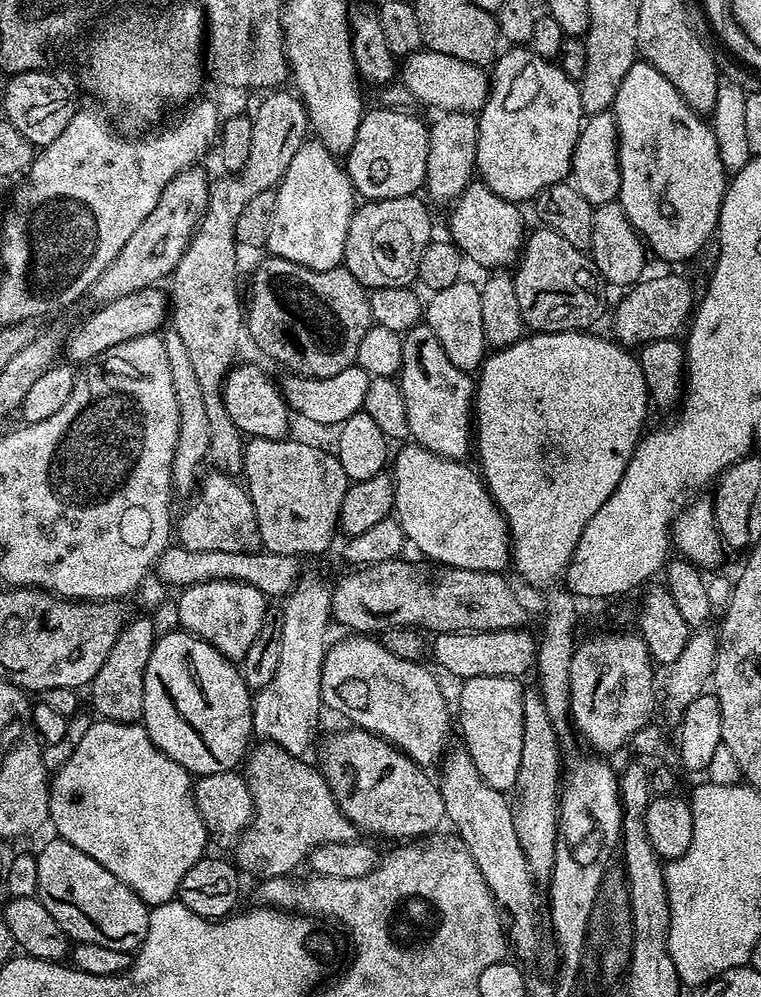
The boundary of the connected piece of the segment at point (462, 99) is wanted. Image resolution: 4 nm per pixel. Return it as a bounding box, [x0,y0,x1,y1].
[398,50,490,113]

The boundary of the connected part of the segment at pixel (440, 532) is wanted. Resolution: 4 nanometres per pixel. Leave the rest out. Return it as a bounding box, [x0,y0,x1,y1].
[390,442,506,568]

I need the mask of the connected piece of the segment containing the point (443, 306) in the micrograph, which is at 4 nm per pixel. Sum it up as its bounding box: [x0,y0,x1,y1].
[423,278,486,374]

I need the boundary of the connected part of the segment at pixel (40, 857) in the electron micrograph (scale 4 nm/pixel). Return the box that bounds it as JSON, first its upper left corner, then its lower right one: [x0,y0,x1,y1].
[35,838,149,953]

